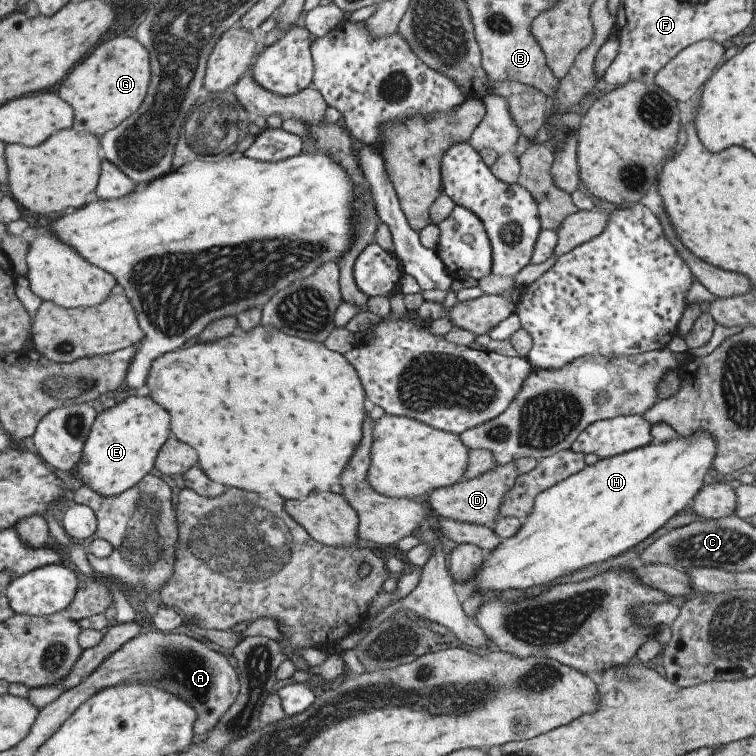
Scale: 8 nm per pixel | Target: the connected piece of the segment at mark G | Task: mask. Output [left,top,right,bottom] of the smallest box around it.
[58,36,150,137]

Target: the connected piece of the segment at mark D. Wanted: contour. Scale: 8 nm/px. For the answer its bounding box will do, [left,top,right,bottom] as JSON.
[425,457,537,529]

